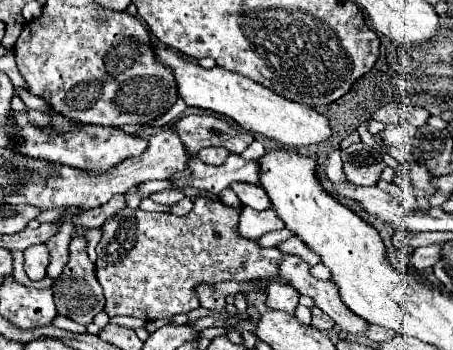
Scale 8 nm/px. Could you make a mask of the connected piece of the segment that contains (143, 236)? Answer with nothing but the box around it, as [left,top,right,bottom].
[96,197,282,321]

